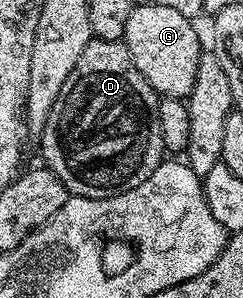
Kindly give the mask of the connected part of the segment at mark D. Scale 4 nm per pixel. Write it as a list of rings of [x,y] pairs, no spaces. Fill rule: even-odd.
[[[91,38],[80,54],[80,62],[68,74],[56,102],[52,102],[46,125],[42,128],[42,156],[45,167],[64,182],[70,196],[108,198],[124,194],[144,182],[160,166],[167,151],[158,117],[160,97],[148,86],[144,74],[136,70],[132,54],[128,54],[122,40]]]

